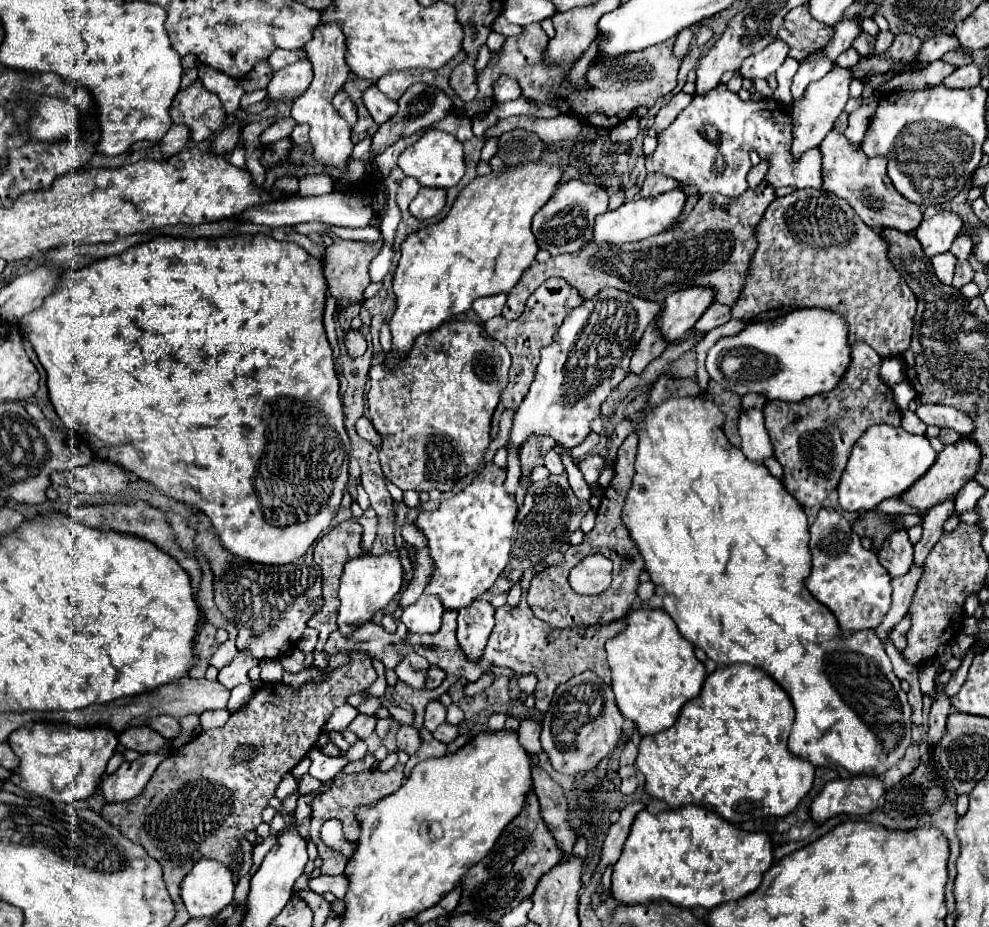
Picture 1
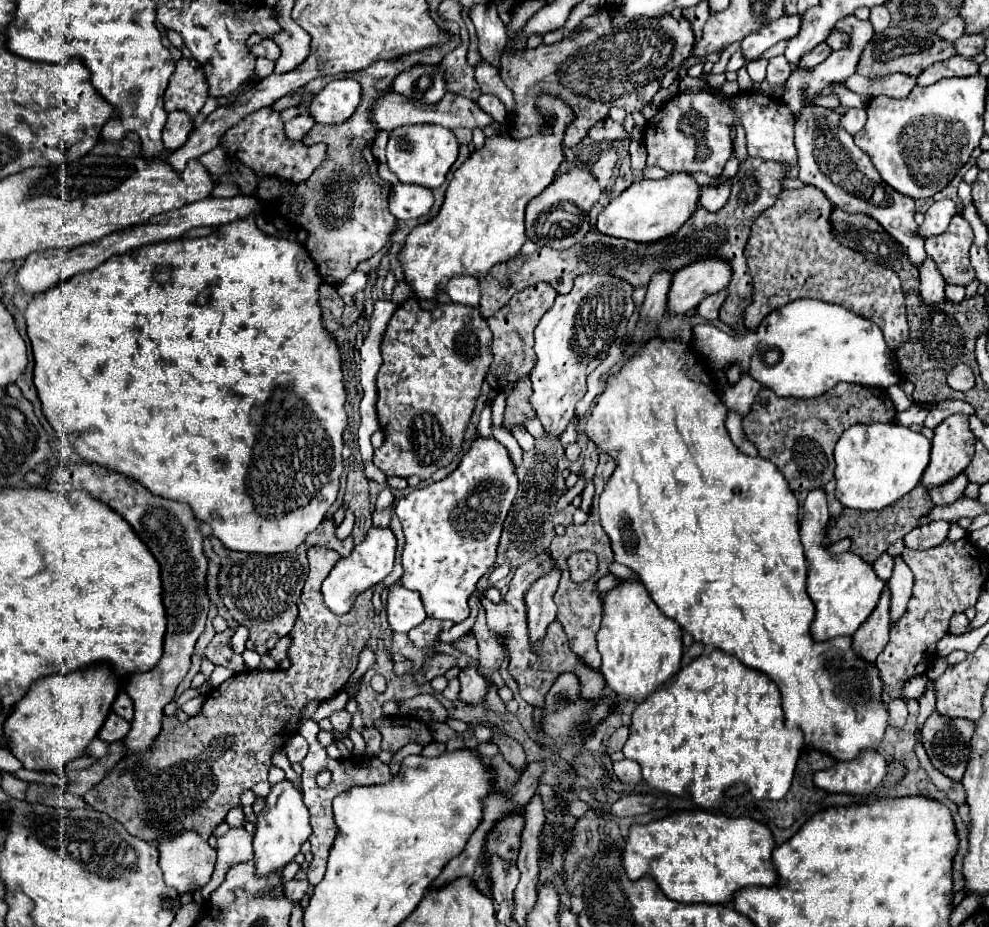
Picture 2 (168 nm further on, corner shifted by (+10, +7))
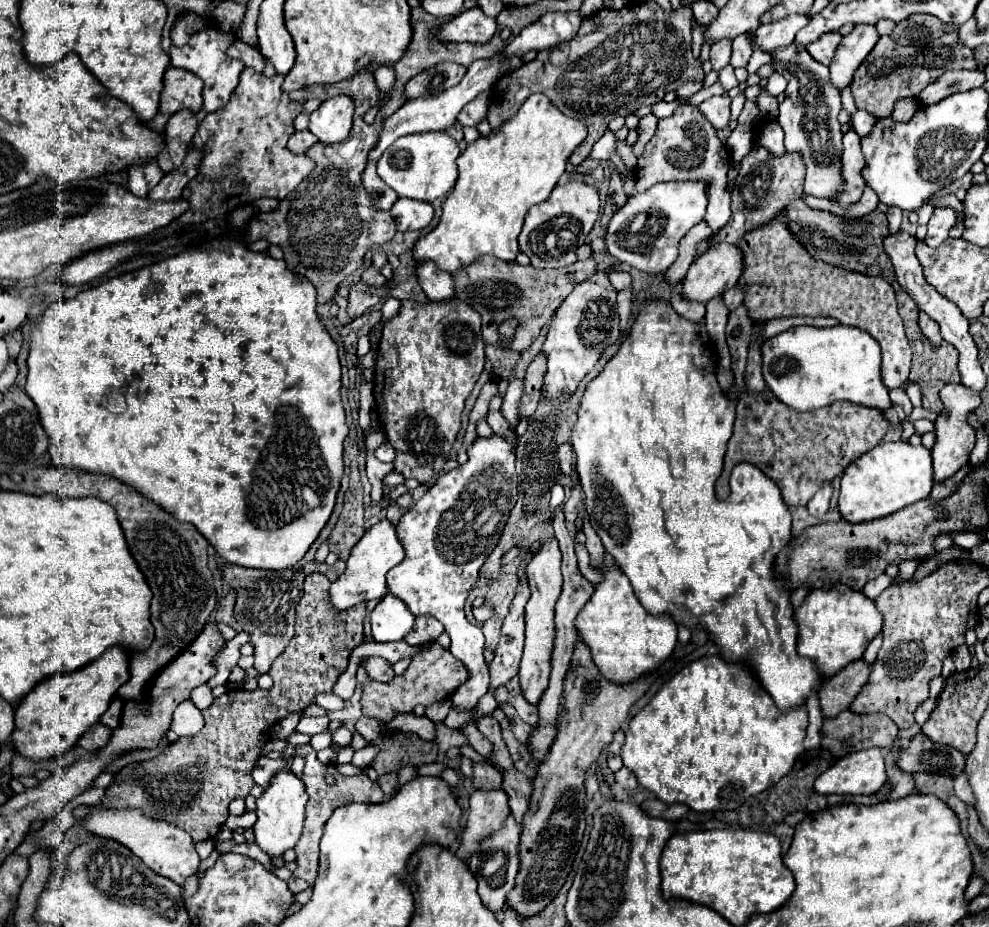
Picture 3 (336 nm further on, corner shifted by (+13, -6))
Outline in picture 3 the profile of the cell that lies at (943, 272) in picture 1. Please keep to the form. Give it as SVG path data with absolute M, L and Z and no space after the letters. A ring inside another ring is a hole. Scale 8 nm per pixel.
M920 313L918 325L920 325L920 331L924 333L924 337L930 341L930 345L932 345L932 347L940 347L942 337L940 337L940 327L938 327L938 323L932 321L932 319L928 319L928 315L922 315L922 313Z

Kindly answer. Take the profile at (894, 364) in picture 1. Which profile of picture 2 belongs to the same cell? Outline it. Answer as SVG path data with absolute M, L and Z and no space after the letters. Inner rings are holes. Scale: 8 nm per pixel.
M795 300L763 318L763 322L755 330L745 330L743 334L727 334L711 324L701 324L693 328L693 348L703 354L709 366L717 370L725 370L731 364L739 364L741 372L747 372L761 386L773 390L779 396L795 396L795 398L815 398L837 386L839 382L855 382L863 386L879 386L889 388L899 384L899 368L895 366L895 356L887 348L883 340L883 332L879 326L867 320L859 320L857 314L829 302L821 300Z

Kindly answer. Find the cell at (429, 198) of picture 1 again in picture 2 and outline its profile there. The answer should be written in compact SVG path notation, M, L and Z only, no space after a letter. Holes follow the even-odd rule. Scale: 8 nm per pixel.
M395 184L389 196L389 210L397 220L425 216L433 206L433 192L425 186Z

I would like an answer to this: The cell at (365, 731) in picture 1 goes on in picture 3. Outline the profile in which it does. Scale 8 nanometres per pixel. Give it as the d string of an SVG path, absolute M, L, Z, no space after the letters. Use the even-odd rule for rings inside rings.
M302 717L296 729L300 733L306 733L306 735L322 733L328 729L328 717Z

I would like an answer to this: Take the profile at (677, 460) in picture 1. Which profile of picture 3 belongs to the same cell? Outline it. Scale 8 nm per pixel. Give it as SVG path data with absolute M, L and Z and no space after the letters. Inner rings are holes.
M656 297L646 299L646 303L640 305L640 311L632 323L632 329L630 329L626 341L620 345L616 355L606 363L606 367L600 371L600 375L588 383L588 387L582 395L580 409L578 409L578 421L572 429L576 471L578 471L578 479L580 479L584 497L586 497L584 509L590 515L590 525L602 539L606 553L610 553L614 557L616 565L630 579L638 601L654 615L656 613L672 613L672 619L676 623L682 623L686 627L698 627L698 625L706 627L706 631L712 633L714 643L720 649L720 655L728 661L748 663L752 667L752 671L756 673L758 681L772 695L778 709L786 711L786 709L798 707L800 701L806 701L808 695L814 691L814 687L820 685L814 663L810 659L796 655L796 645L794 645L796 643L796 621L792 619L794 611L790 607L790 595L780 595L780 587L776 587L776 583L772 583L772 559L776 557L776 551L780 551L780 547L786 547L788 539L792 537L790 535L792 515L790 515L786 503L782 501L782 495L780 495L780 489L776 487L776 483L772 483L772 479L768 479L756 465L750 465L750 463L738 463L732 469L730 495L724 501L720 501L714 493L716 479L722 475L724 445L728 443L728 439L732 435L732 423L734 423L734 415L736 415L736 403L720 389L720 385L716 381L716 361L718 361L716 349L714 349L714 343L712 343L708 331L704 329L704 319L698 323L692 323L692 321L680 317L666 301L660 301ZM720 591L730 591L730 595L724 599L724 603L720 607L714 607L712 597L720 597Z

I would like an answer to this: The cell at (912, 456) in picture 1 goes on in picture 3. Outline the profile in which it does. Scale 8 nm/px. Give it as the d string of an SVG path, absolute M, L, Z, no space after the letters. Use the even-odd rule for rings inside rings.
M904 441L882 443L862 455L856 463L848 465L840 483L838 509L850 523L874 521L886 517L910 503L926 499L932 491L932 457L924 445L910 445Z

